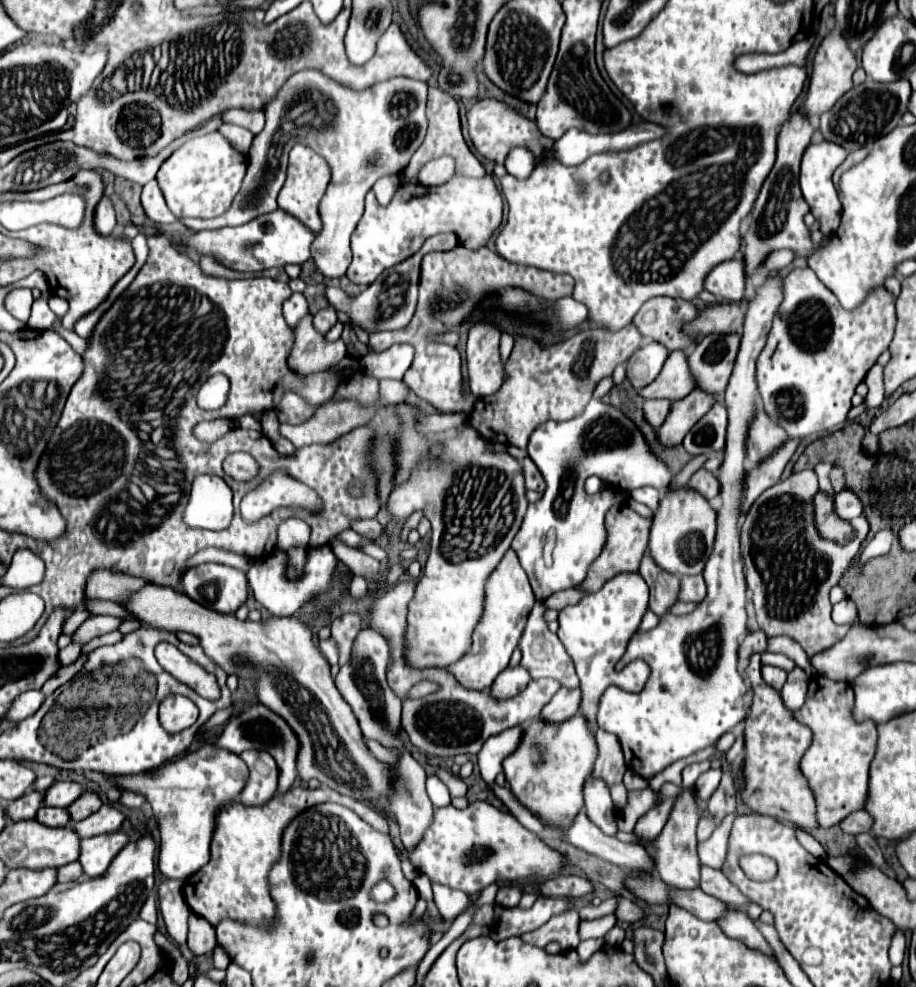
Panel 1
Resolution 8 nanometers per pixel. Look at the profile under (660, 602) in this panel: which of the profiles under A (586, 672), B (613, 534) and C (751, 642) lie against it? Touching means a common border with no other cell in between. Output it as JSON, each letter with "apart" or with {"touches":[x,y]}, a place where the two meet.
{"A":{"touches":[647,586]},"B":{"touches":[640,560]},"C":"apart"}

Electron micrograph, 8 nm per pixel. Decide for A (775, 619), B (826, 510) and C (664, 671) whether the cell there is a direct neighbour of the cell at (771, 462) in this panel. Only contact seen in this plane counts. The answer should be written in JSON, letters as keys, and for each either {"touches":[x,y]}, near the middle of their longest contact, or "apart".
{"A":{"touches":[759,496]},"B":"apart","C":{"touches":[742,494]}}

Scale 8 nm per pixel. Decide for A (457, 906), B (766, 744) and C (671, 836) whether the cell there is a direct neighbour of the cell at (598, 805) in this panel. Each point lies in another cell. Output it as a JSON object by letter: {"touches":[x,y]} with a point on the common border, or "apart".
{"A":"apart","B":"apart","C":"apart"}

